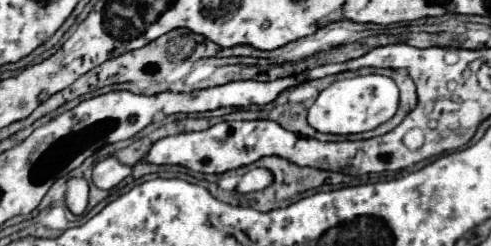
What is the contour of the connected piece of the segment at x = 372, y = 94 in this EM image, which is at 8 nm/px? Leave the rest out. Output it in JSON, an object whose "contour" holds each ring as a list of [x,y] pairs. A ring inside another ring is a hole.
{"contour":[[[375,73],[359,75],[353,79],[335,81],[327,89],[323,89],[315,99],[315,103],[309,107],[307,121],[313,129],[321,133],[337,133],[337,135],[363,133],[391,119],[397,111],[397,105],[399,105],[399,89],[391,77]]]}

